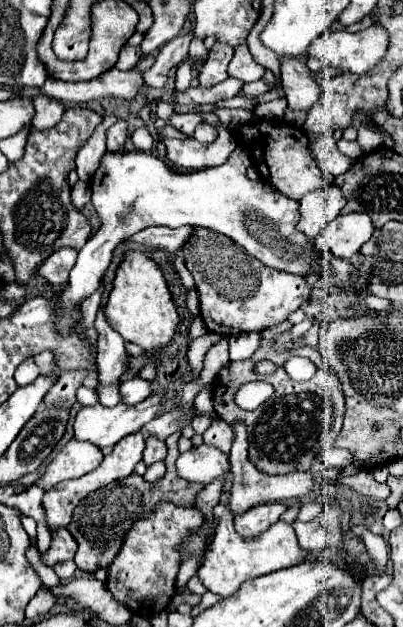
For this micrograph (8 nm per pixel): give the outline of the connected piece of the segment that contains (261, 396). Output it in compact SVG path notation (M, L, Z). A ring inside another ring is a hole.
M247 382L235 394L235 403L244 410L255 410L273 394L273 386L267 382Z

